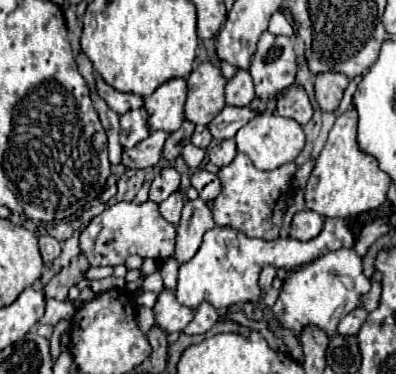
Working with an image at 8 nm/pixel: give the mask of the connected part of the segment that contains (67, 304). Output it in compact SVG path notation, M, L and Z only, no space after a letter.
M46 299L46 313L40 321L48 323L48 325L56 325L60 319L70 319L75 312L74 302L70 299L65 301Z

